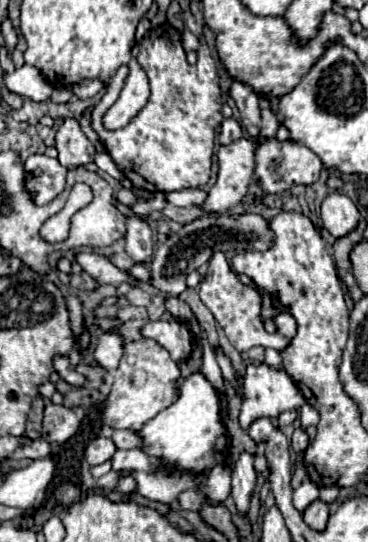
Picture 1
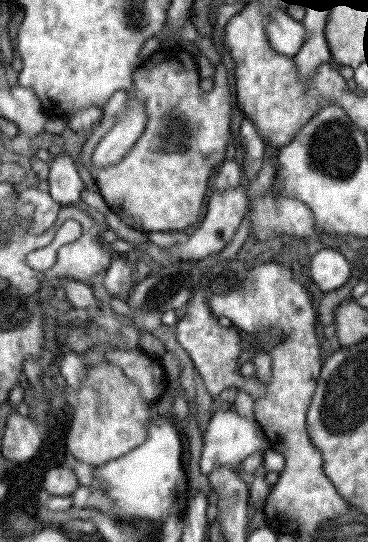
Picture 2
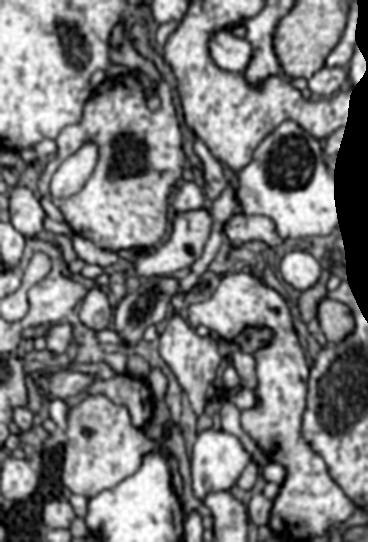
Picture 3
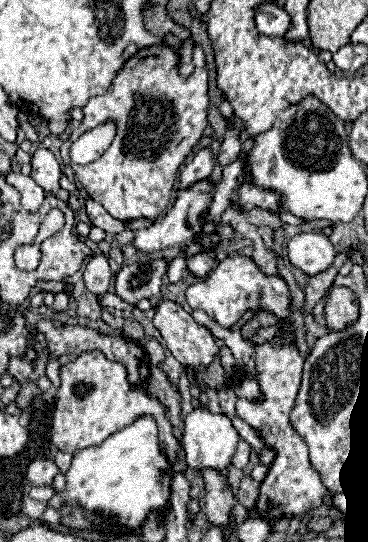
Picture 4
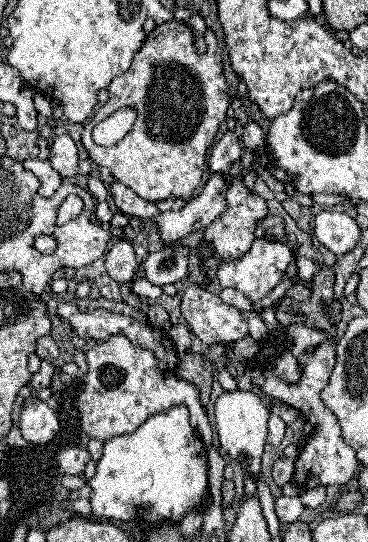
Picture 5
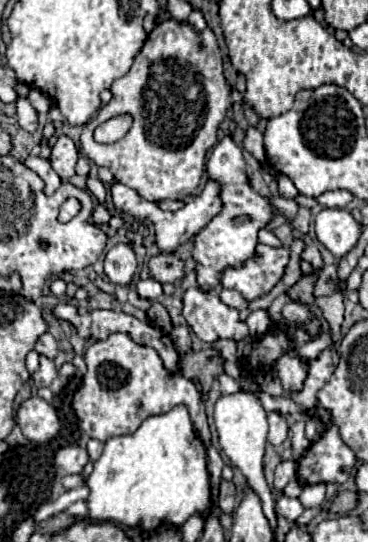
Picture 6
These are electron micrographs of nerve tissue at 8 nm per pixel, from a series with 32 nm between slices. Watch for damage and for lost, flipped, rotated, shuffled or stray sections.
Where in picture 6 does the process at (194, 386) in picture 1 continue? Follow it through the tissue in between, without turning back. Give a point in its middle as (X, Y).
(160, 476)

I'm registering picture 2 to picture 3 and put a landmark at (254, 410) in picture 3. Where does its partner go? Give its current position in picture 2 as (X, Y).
(267, 402)

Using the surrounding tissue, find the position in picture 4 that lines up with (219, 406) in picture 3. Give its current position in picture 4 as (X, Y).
(216, 389)

